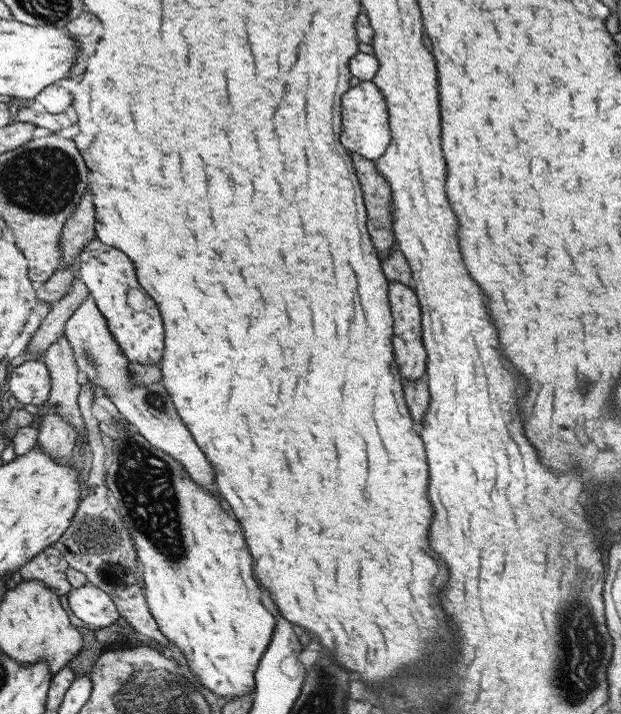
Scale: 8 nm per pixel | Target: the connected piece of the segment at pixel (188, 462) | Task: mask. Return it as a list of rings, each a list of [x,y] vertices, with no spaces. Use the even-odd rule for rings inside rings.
[[[92,296],[84,298],[82,304],[74,310],[66,322],[64,332],[72,345],[74,359],[81,376],[88,378],[97,388],[106,391],[106,396],[116,405],[130,426],[134,426],[157,450],[170,455],[174,461],[180,462],[189,478],[200,489],[212,492],[220,500],[221,493],[215,486],[215,469],[192,437],[192,433],[188,432],[188,427],[178,415],[169,392],[158,382],[148,386],[134,386],[130,382],[130,374],[128,374],[130,362],[122,354],[122,348],[118,346],[118,342],[112,338],[104,314],[98,310]]]

